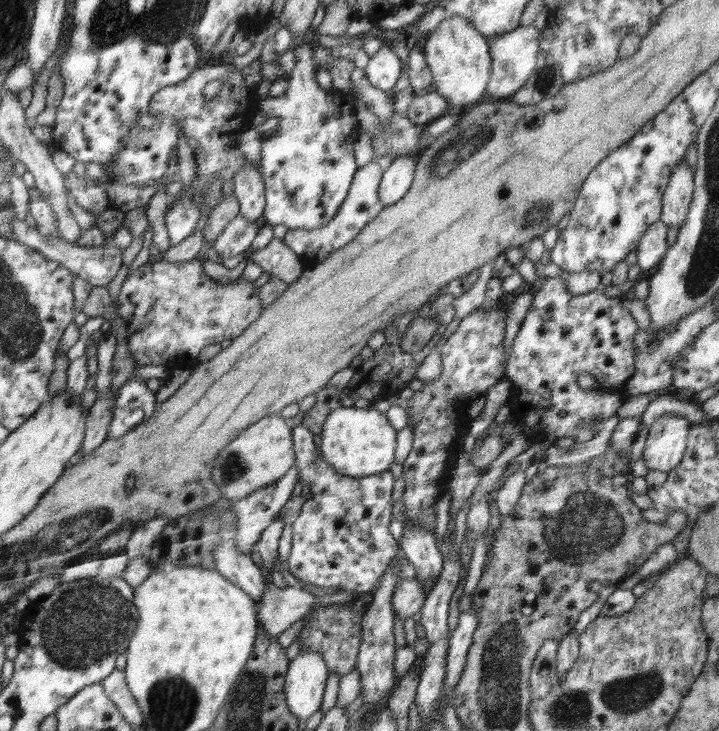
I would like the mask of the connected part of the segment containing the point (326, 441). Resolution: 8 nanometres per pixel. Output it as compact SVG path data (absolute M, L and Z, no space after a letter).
M374 406L338 408L326 417L323 424L321 455L326 465L335 468L338 474L350 478L376 475L389 471L390 464L394 463L396 433L386 413L381 413Z

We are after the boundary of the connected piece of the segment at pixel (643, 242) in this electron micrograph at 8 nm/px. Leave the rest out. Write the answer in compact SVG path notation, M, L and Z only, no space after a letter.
M658 220L652 223L642 235L636 253L638 255L637 264L644 275L655 270L668 253L666 232L668 232L668 225L664 221Z

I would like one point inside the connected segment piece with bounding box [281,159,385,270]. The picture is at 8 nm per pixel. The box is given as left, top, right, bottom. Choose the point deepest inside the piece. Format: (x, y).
(362, 204)

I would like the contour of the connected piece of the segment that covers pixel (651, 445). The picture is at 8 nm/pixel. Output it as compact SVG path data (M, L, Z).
M674 413L656 419L649 428L642 456L647 468L668 473L680 465L690 428L688 419Z

